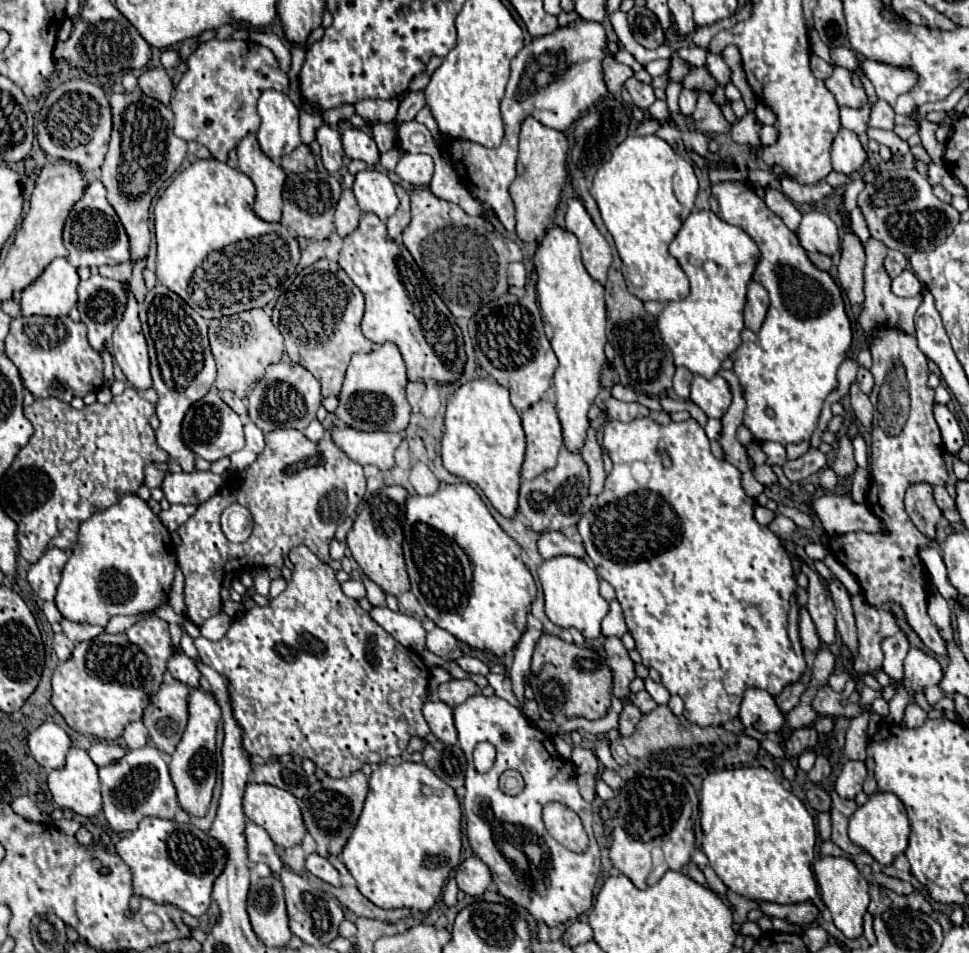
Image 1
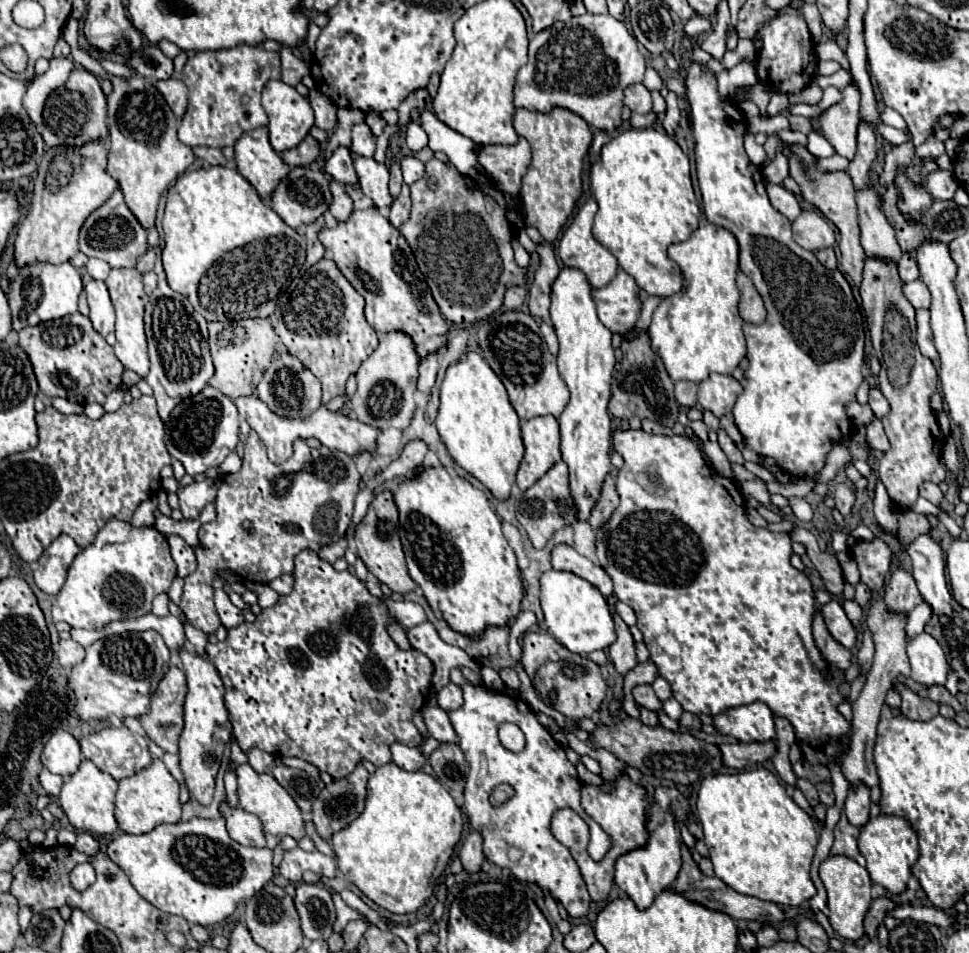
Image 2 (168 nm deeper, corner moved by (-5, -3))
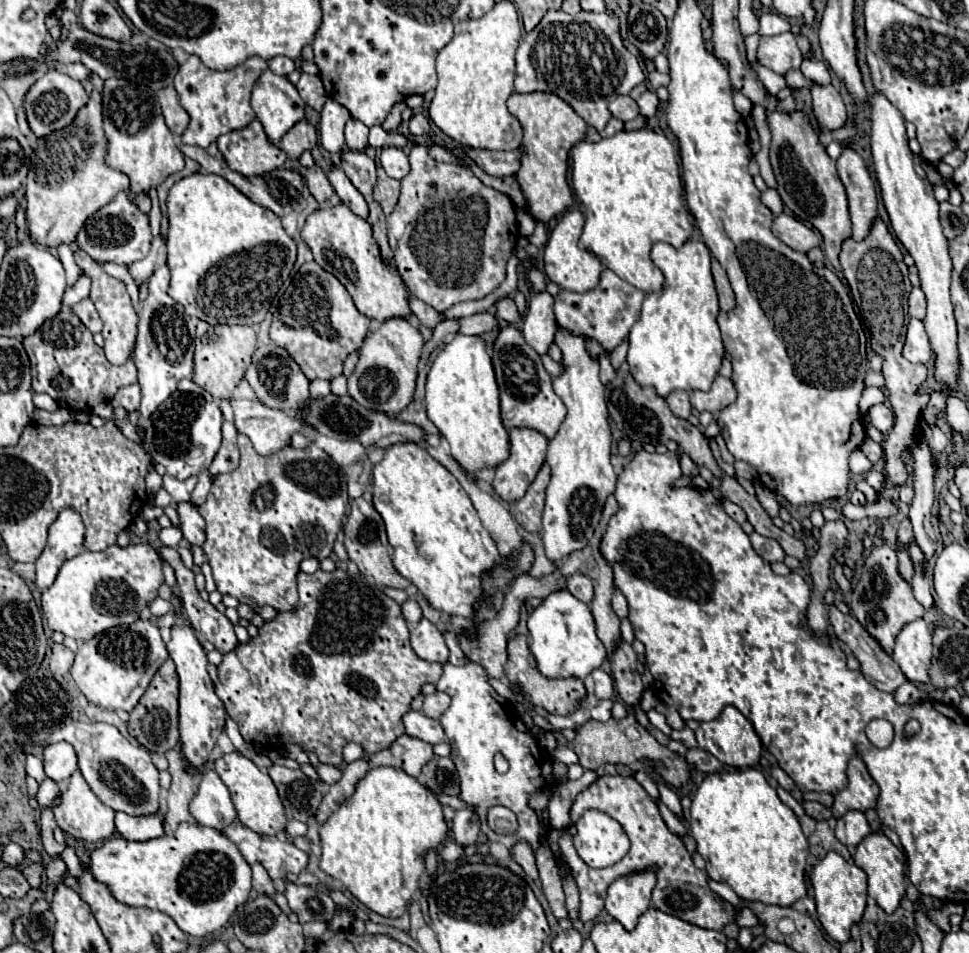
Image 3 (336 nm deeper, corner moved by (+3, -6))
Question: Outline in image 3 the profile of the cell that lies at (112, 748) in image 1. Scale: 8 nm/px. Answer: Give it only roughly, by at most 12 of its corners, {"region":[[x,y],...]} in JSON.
{"region":[[70,721],[66,741],[100,801],[114,811],[160,811],[150,751],[114,725]]}

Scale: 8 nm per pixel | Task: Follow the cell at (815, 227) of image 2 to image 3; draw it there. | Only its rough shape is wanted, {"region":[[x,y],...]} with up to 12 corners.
{"region":[[788,213],[772,233],[800,253],[820,245],[820,235]]}

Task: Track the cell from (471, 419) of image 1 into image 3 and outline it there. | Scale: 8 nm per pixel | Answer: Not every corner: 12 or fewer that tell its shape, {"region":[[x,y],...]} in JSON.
{"region":[[456,337],[426,381],[428,419],[464,471],[508,459],[490,355]]}

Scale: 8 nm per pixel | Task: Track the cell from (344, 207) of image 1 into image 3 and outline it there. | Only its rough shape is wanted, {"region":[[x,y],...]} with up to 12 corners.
{"region":[[318,165],[308,169],[306,187],[320,205],[334,195]]}

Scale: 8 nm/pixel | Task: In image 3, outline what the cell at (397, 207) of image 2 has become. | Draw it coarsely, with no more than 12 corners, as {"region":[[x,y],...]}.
{"region":[[378,165],[374,199],[384,215],[394,211],[400,181],[390,179]]}

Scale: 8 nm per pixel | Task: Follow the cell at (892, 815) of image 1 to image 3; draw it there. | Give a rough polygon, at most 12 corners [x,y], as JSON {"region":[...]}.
{"region":[[872,831],[854,863],[868,875],[868,895],[896,911],[908,885],[904,853]]}

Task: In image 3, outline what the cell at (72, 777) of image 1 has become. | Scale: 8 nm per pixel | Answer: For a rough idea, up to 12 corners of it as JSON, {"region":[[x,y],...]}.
{"region":[[82,773],[52,809],[58,827],[84,841],[114,835],[114,811]]}

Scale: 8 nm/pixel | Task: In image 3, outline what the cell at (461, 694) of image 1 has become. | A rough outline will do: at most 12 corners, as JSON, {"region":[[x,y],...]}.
{"region":[[436,691],[424,699],[422,713],[432,719],[450,707],[450,697]]}

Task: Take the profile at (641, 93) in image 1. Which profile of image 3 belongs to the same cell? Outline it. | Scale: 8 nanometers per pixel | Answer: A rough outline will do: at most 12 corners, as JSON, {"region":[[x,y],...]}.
{"region":[[630,95],[610,101],[610,113],[620,121],[638,117]]}

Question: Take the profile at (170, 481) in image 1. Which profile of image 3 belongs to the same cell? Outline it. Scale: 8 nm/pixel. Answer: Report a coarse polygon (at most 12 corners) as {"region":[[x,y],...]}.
{"region":[[190,501],[178,503],[184,539],[202,545],[204,519]]}

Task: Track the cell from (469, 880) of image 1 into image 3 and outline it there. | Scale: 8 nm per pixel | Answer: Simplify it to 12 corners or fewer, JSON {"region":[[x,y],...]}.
{"region":[[470,809],[456,811],[454,839],[462,847],[474,845],[480,821]]}

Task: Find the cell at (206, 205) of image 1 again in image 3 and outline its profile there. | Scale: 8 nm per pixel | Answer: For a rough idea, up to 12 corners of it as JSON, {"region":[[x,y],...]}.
{"region":[[214,173],[168,191],[168,295],[260,323],[296,261],[270,209]]}

